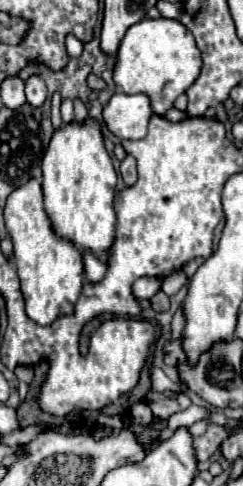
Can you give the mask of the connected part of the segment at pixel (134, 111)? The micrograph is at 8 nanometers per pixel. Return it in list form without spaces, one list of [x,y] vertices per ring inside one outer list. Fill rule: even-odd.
[[[116,92],[102,110],[102,118],[108,130],[120,140],[144,138],[150,116],[152,116],[152,108],[148,104],[148,96],[144,94],[128,96],[128,94]]]

